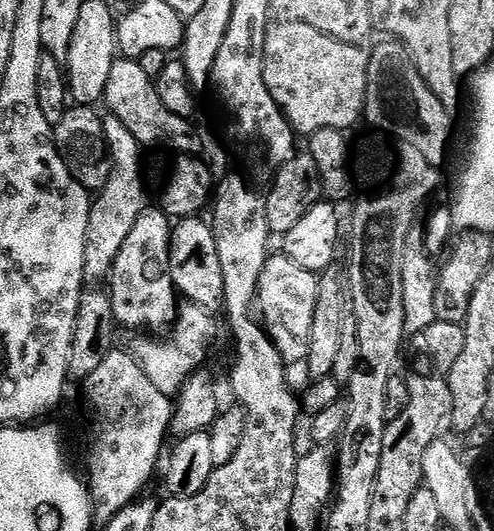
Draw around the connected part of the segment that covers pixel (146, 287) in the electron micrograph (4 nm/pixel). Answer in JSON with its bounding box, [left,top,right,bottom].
[108,205,180,333]

